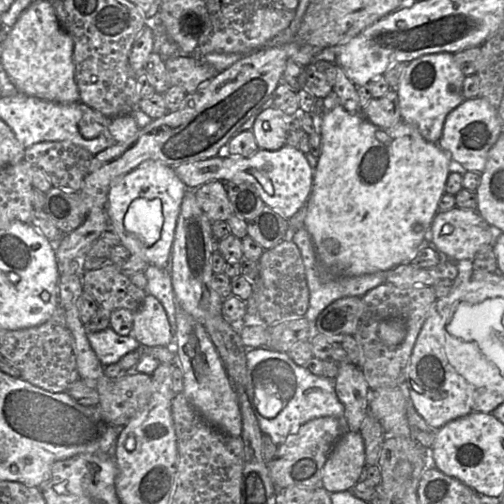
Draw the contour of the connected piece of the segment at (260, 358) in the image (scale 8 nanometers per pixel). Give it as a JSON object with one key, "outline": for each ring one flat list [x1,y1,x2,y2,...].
{"outline":[[259,347,246,354,246,393,260,430,270,436,275,445,282,444,302,424,319,417,330,416,343,421,344,406,339,401,334,381,312,374,297,365,287,353]]}

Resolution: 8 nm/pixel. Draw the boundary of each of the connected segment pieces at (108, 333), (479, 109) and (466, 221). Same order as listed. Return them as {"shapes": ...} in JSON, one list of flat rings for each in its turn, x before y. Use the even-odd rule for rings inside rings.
{"shapes":[[[110,326,98,332,87,331,87,339,104,367,142,346,134,337,119,335]],[[477,97,464,100,446,117,442,136,438,146,469,172,483,173,486,167,488,153,503,132,503,126,498,115,498,109,486,99]],[[454,207,446,212,437,212,427,232,427,240,441,254,453,261,473,260,477,252,486,245,493,245,495,230,480,216,476,210,463,210]]]}

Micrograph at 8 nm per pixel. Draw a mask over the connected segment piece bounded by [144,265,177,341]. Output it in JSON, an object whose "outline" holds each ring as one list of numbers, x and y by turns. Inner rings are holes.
{"outline":[[148,265,144,270,144,274,147,278,145,290,147,294,156,297,163,305,170,323,173,341,176,341,176,299,172,288,169,268]]}

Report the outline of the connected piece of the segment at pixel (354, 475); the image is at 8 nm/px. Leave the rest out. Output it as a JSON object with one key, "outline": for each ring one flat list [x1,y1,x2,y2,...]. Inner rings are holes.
{"outline":[[345,431,333,446,322,469,321,485,329,493,350,490,362,480,365,447,360,432]]}

